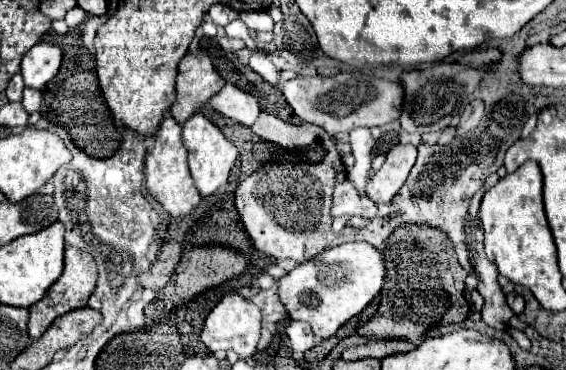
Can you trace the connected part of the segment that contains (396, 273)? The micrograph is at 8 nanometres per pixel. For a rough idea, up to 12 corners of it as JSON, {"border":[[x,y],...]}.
{"border":[[405,225],[367,339],[419,345],[469,315],[467,273],[439,229]]}

